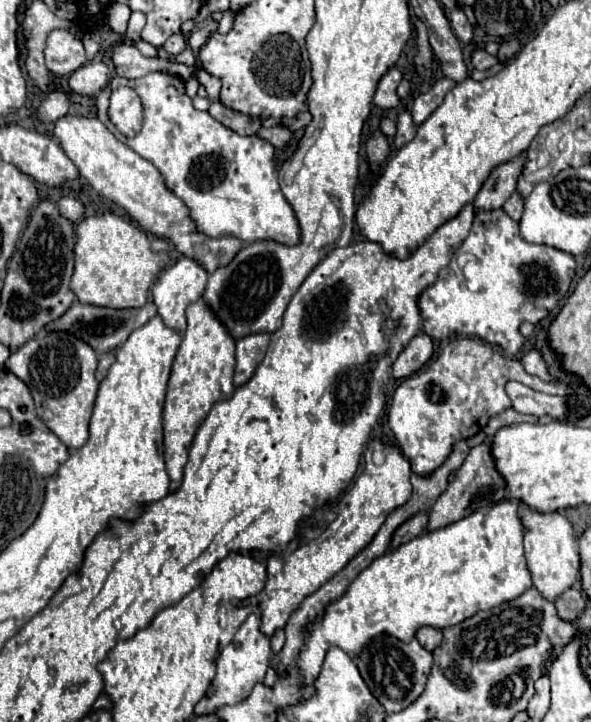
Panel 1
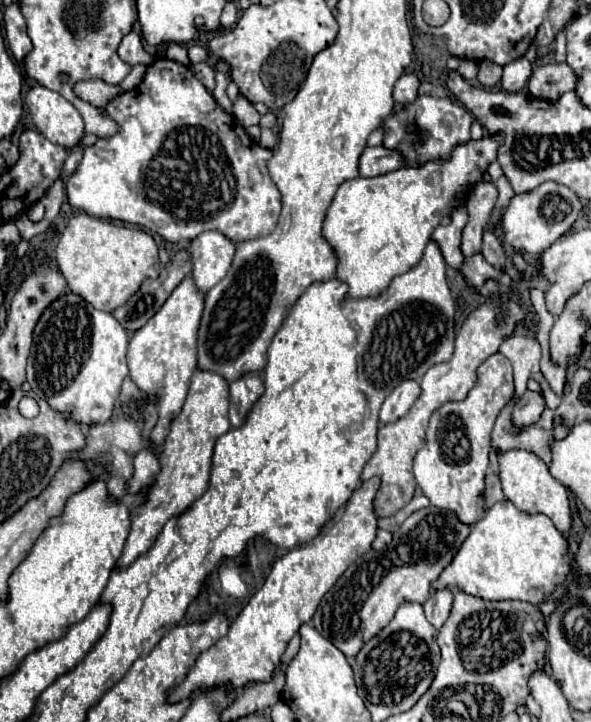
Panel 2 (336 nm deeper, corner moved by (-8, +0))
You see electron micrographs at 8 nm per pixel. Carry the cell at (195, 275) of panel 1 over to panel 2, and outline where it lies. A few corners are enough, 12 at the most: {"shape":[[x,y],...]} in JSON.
{"shape":[[217,230],[189,246],[193,280],[209,292],[231,268],[235,242]]}

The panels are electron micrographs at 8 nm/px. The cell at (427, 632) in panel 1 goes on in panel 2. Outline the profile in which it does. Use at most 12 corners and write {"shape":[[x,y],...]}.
{"shape":[[433,592],[423,604],[427,620],[441,628],[449,618],[453,592]]}

